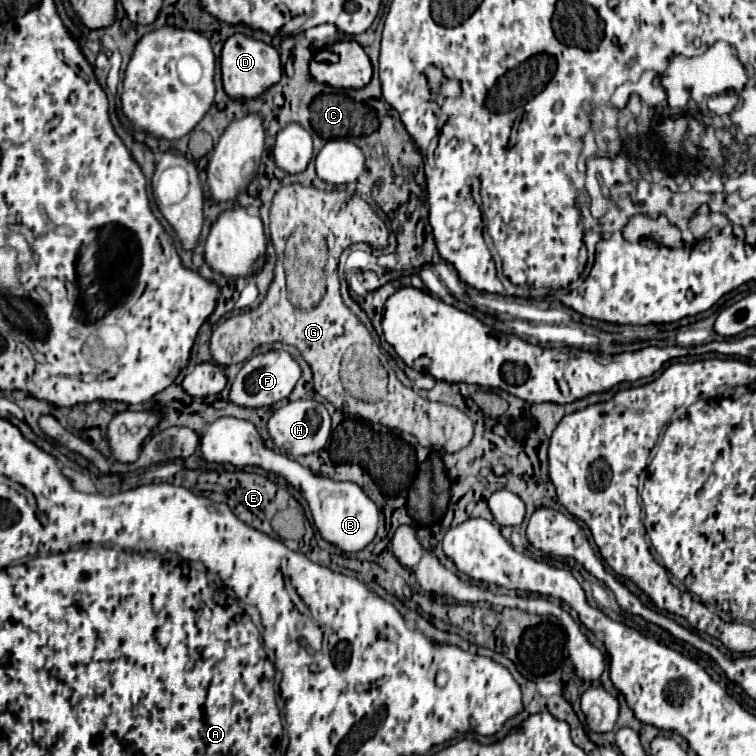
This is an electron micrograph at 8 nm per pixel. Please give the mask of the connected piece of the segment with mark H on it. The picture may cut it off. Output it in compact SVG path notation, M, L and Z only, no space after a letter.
M295 400L283 404L279 410L273 412L273 416L267 422L269 436L273 438L275 446L289 454L289 456L301 456L301 454L311 454L321 450L331 434L331 414L321 402L315 400Z

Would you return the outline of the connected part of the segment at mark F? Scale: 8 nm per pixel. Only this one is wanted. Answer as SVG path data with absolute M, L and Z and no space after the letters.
M269 350L263 354L255 354L245 362L245 366L239 370L237 378L233 380L229 398L237 406L249 406L249 408L273 406L275 402L287 398L293 392L299 378L301 378L301 366L289 352Z

